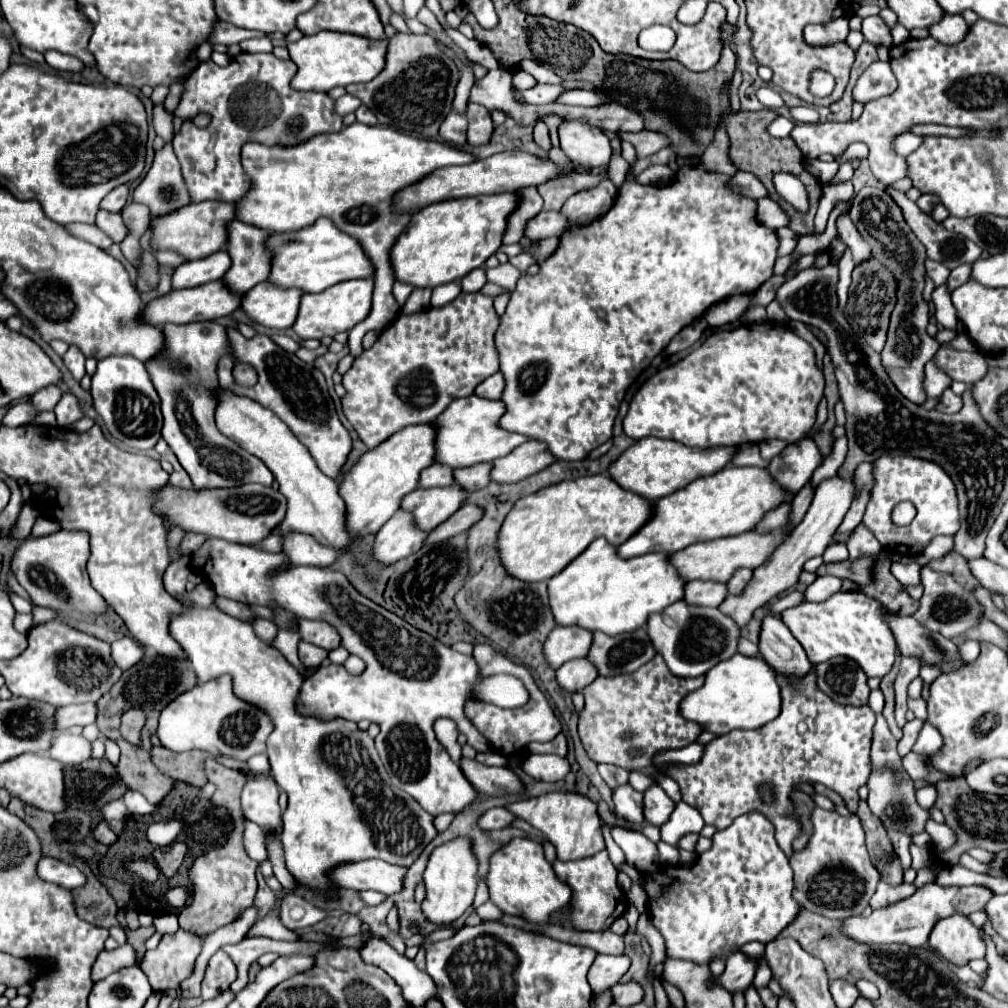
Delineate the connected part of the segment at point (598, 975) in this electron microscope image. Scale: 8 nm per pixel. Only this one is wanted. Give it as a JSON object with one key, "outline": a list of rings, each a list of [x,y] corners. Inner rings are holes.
{"outline":[[[597,953],[591,969],[589,969],[589,985],[595,995],[619,983],[619,979],[627,973],[631,959],[627,955],[603,955]]]}

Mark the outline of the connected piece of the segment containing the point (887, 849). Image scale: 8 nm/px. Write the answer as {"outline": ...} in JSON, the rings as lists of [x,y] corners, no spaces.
{"outline":[[[859,801],[857,817],[861,819],[861,825],[865,829],[867,849],[869,849],[875,869],[881,875],[881,881],[885,881],[889,885],[899,885],[903,881],[903,871],[893,853],[893,847],[891,847],[891,841],[887,837],[883,823],[869,811],[867,801]]]}

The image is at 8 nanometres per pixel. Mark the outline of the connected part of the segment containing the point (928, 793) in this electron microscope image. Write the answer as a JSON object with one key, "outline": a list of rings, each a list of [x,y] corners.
{"outline":[[[929,784],[926,787],[919,789],[916,792],[916,798],[921,807],[930,809],[937,799],[937,791],[935,785]]]}

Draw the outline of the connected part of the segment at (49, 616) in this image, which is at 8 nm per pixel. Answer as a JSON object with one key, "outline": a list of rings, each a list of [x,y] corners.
{"outline":[[[33,607],[32,616],[34,625],[43,624],[55,619],[54,611],[48,608]]]}

